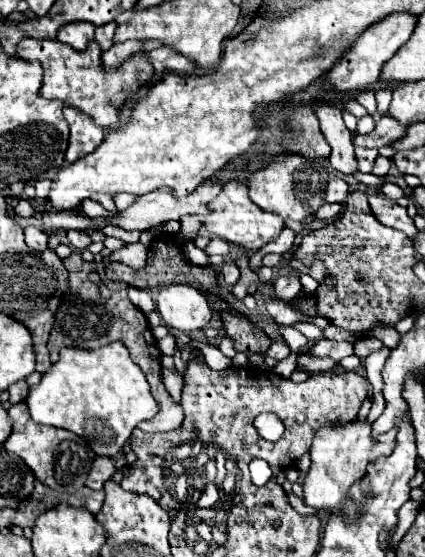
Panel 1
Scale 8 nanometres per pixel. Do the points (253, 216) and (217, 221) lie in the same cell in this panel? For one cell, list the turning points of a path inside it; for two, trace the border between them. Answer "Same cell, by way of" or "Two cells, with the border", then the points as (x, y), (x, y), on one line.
Same cell, by way of (235, 214)

